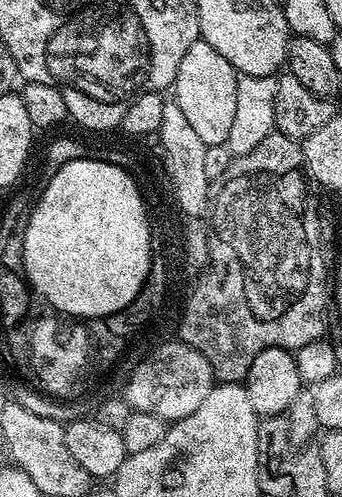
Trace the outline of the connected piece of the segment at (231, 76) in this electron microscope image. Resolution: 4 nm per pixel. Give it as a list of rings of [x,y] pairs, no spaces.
[[[200,38],[183,54],[183,62],[179,62],[177,79],[171,85],[172,95],[177,101],[179,110],[187,117],[187,122],[199,138],[203,138],[206,146],[223,144],[231,130],[231,122],[235,118],[235,90],[237,89],[237,69],[215,50],[207,41]]]

